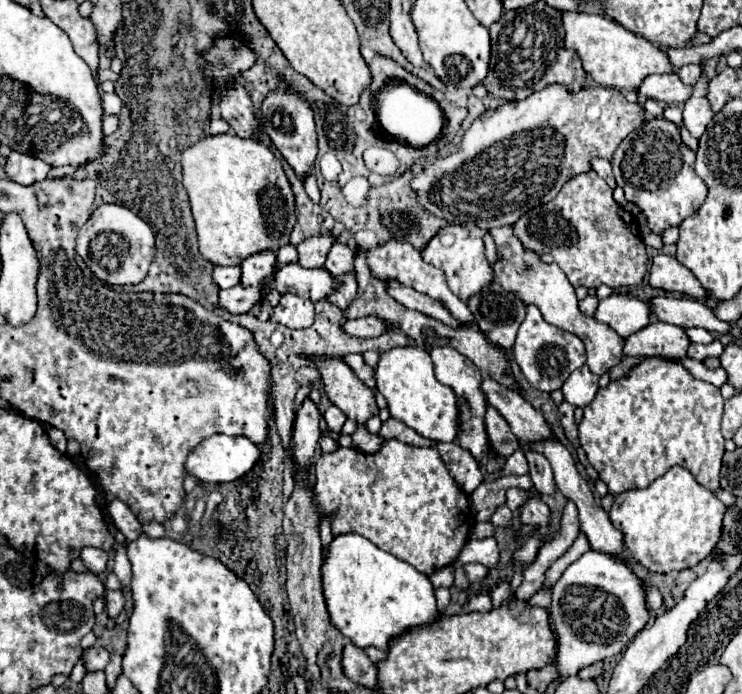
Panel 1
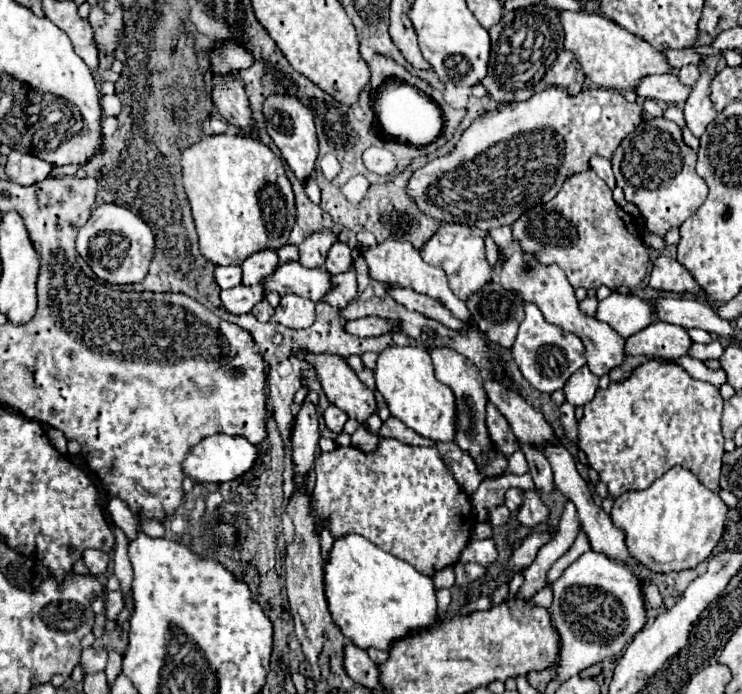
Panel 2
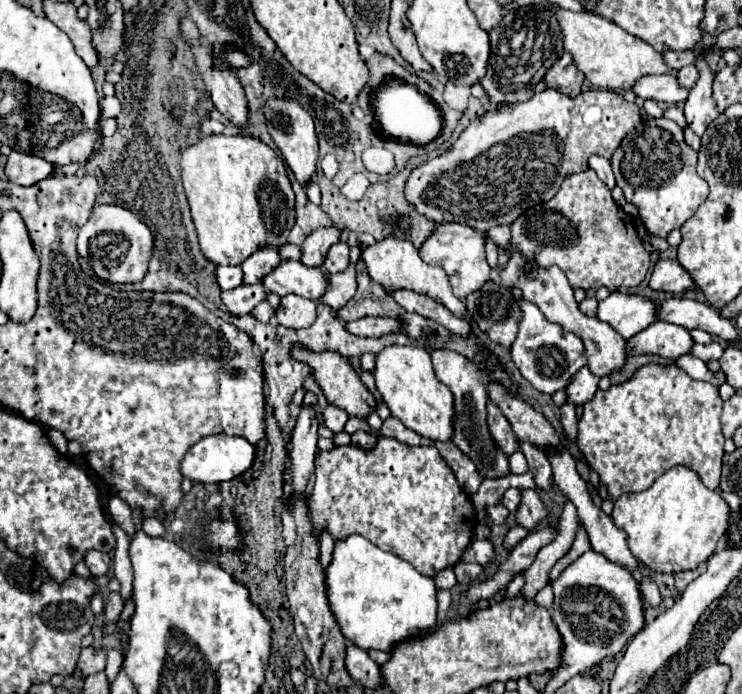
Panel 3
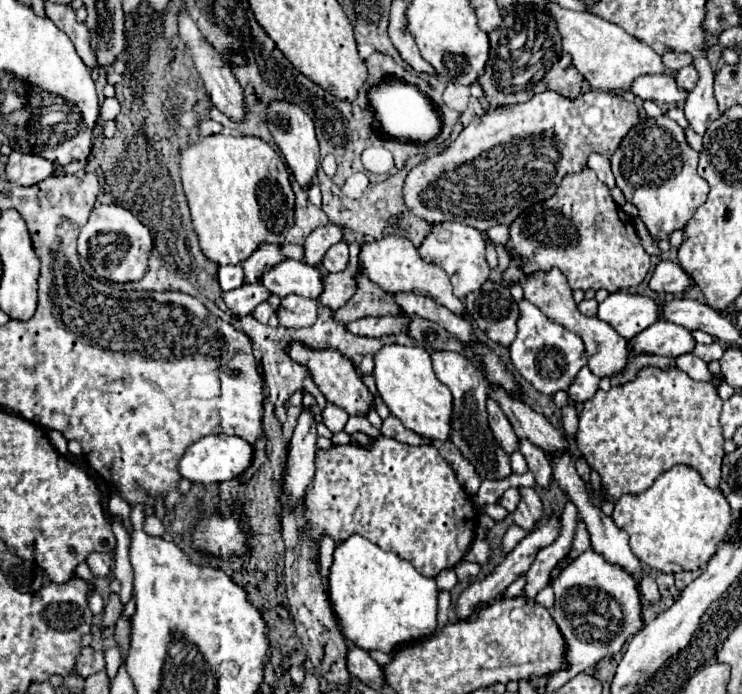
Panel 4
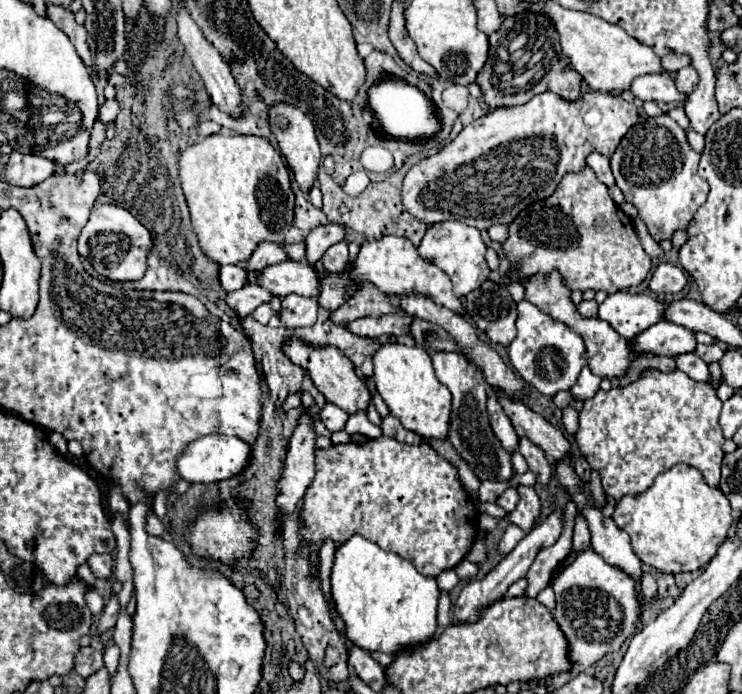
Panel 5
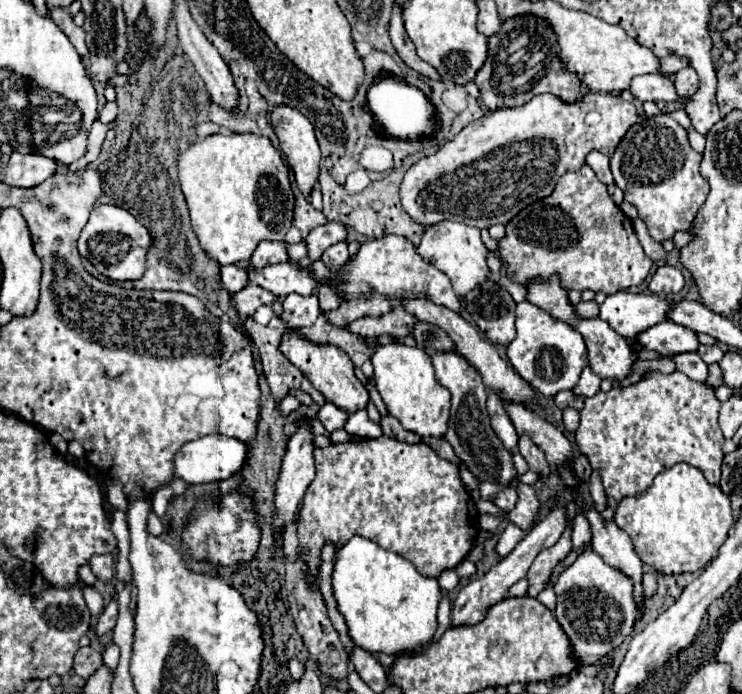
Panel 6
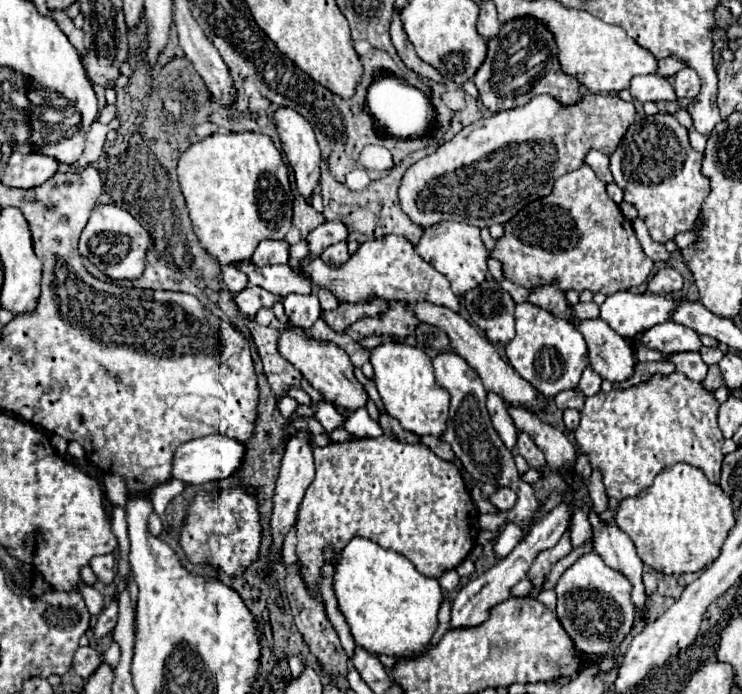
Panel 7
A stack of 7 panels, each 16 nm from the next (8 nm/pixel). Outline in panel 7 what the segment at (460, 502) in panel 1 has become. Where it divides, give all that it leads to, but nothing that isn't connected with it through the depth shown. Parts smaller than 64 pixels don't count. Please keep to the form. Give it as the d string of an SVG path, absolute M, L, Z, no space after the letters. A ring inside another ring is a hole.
M390 436L352 438L348 442L330 442L324 448L314 448L314 464L316 478L306 490L296 522L296 556L302 580L314 596L320 596L322 568L326 564L324 550L334 550L330 562L336 564L344 544L354 536L364 536L366 540L382 544L382 548L404 554L420 574L430 578L440 578L444 572L460 566L476 546L480 532L478 508L472 502L460 472L452 462L440 460L424 444L402 444Z

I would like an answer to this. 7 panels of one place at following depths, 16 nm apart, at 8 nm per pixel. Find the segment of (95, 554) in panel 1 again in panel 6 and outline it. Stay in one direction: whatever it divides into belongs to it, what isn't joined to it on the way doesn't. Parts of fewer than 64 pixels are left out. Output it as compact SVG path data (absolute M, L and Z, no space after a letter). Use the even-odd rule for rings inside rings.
M102 554L102 556L92 556L90 558L90 568L96 574L98 580L102 582L112 582L114 580L114 556L112 554Z

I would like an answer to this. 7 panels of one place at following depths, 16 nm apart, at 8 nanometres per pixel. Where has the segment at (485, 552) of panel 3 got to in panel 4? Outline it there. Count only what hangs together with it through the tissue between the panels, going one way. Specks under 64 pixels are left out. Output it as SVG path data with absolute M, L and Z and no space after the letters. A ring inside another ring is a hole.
M474 540L474 544L470 546L470 550L466 552L464 560L484 564L484 562L488 560L488 556L490 556L490 548L488 548L488 544L486 544L484 540Z

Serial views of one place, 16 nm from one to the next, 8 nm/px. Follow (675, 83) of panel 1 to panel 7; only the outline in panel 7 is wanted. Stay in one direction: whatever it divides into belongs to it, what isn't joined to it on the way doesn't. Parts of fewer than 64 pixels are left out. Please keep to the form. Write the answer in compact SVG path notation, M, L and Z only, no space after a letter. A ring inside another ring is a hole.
M646 74L646 76L634 76L630 80L630 94L632 98L640 102L660 102L660 100L676 100L674 88L670 80L658 78L656 74Z

